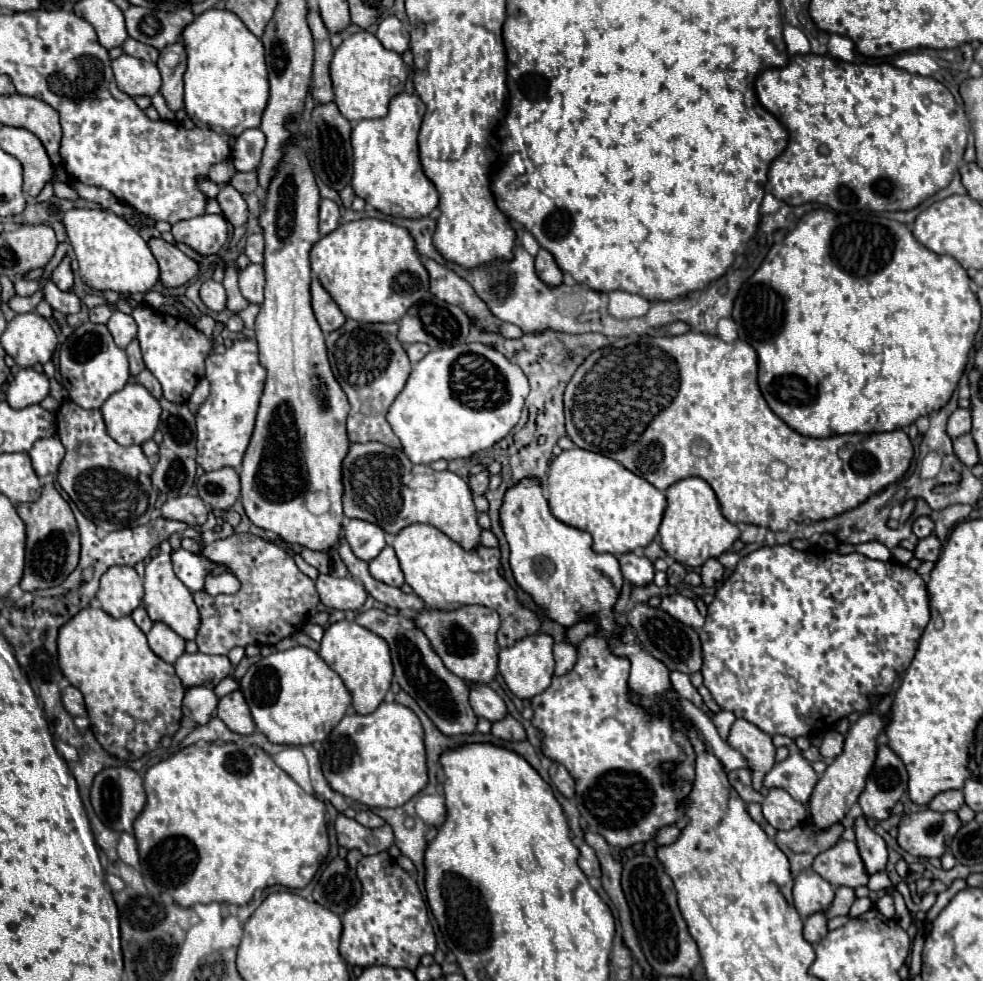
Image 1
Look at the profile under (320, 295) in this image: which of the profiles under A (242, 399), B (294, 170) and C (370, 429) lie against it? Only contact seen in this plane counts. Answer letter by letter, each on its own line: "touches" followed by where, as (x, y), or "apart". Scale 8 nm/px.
A: apart
B: touches (312, 308)
C: touches (337, 328)

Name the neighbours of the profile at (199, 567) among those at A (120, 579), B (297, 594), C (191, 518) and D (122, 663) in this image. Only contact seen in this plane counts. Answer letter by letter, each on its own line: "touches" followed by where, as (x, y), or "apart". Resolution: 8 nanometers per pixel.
A: apart
B: touches (215, 562)
C: apart
D: apart

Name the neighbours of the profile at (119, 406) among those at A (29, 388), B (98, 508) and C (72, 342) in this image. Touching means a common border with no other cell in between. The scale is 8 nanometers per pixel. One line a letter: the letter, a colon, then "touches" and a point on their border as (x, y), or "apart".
A: apart
B: touches (111, 436)
C: touches (112, 393)

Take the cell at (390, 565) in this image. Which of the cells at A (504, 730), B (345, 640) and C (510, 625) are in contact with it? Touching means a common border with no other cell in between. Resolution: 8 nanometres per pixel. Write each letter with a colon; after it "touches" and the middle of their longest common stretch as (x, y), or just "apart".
A: apart
B: apart
C: touches (398, 561)

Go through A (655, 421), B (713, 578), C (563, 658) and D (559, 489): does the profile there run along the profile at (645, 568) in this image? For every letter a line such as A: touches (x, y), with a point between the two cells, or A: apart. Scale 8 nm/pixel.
A: apart
B: apart
C: apart
D: touches (626, 552)

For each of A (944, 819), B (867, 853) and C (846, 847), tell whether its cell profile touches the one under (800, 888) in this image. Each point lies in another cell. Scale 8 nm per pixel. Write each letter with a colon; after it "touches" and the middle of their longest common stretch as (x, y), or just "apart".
A: apart
B: apart
C: touches (824, 879)

